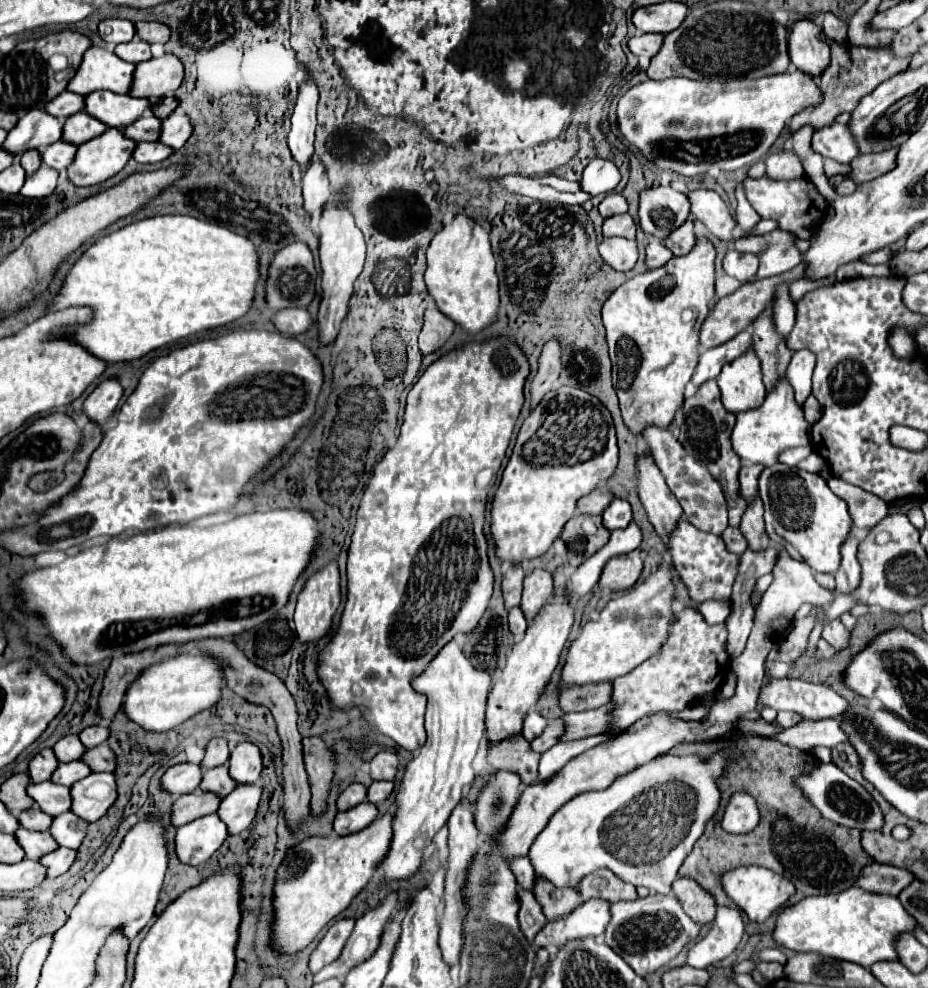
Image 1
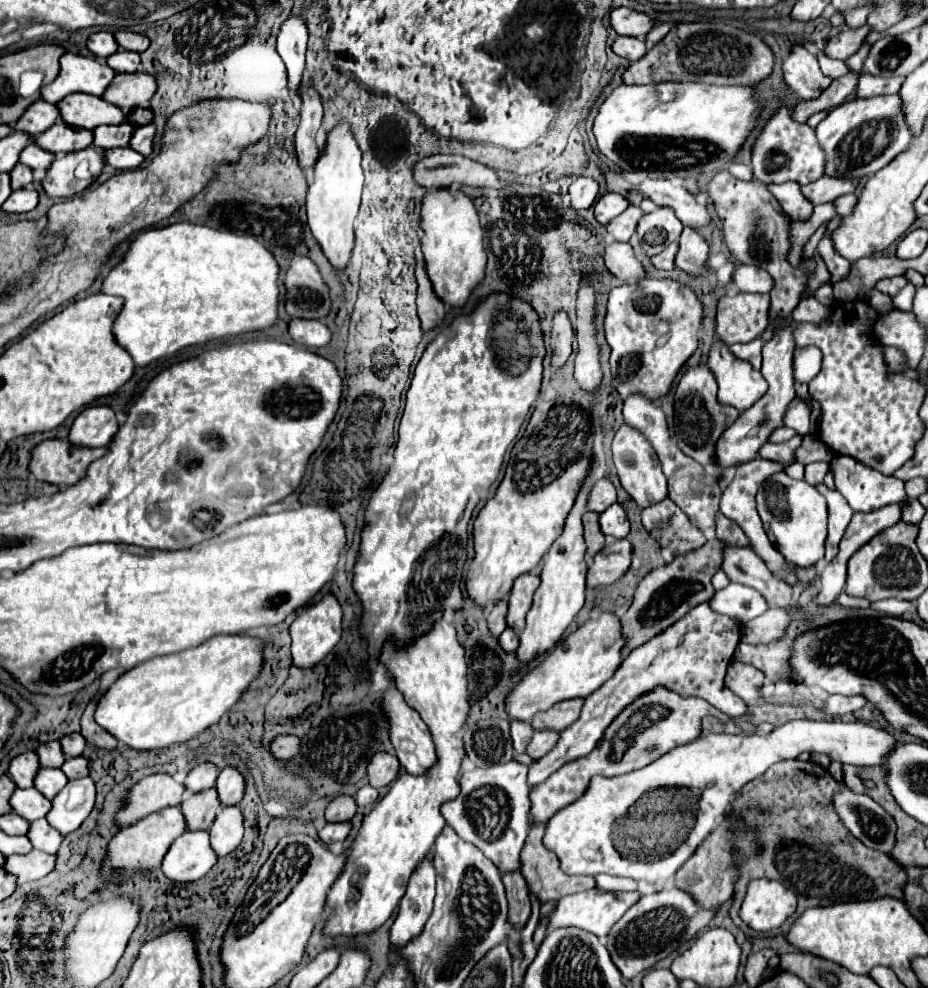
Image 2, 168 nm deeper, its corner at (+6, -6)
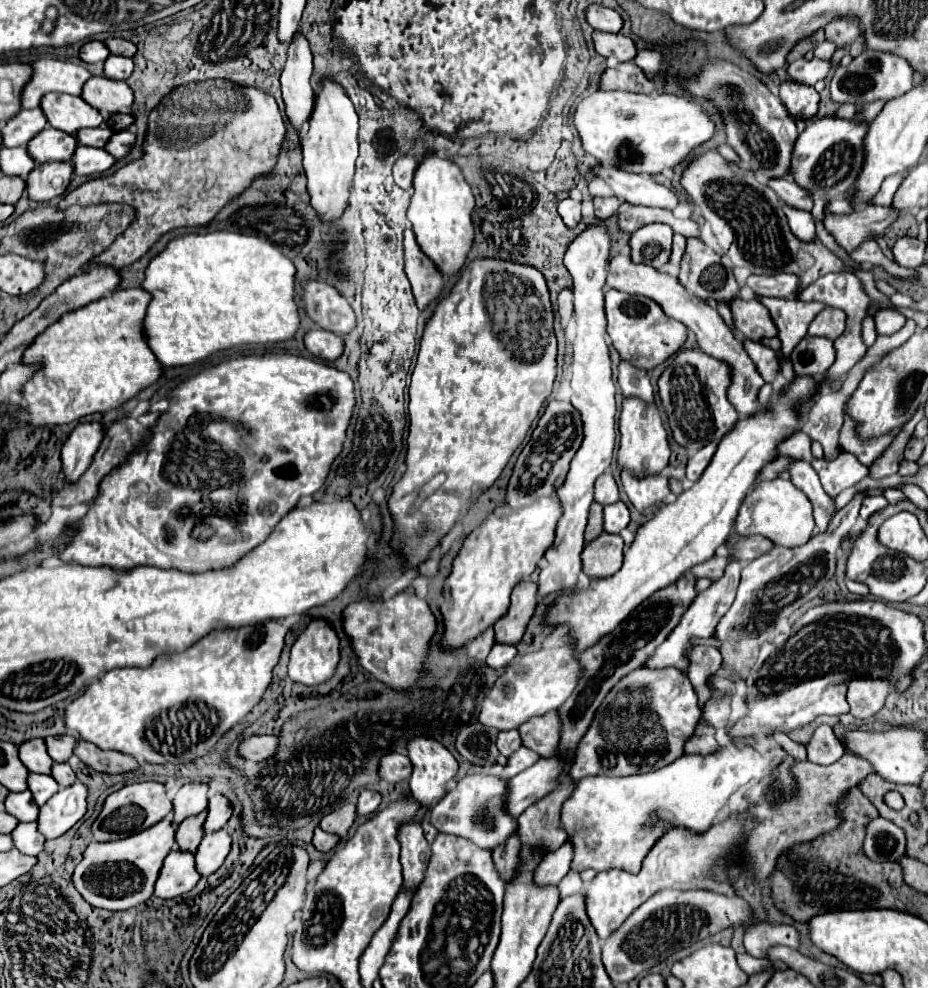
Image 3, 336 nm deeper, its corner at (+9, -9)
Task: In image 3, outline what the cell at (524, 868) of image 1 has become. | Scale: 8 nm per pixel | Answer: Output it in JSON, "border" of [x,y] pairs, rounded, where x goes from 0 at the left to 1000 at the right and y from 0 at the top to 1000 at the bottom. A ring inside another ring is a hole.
{"border":[[[502,784],[494,790],[491,799],[483,801],[478,809],[474,809],[470,817],[466,817],[463,833],[476,843],[500,847],[517,859],[532,861],[534,857],[543,857],[545,851],[556,843],[556,831],[545,819],[545,803],[545,788],[532,784]]]}

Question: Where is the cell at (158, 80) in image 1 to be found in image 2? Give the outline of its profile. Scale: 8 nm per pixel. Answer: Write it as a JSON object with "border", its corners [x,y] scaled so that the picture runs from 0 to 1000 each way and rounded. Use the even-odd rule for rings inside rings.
{"border":[[[126,75],[109,99],[113,99],[117,105],[130,109],[137,115],[143,109],[161,109],[161,101],[167,91],[169,87],[163,75]]]}

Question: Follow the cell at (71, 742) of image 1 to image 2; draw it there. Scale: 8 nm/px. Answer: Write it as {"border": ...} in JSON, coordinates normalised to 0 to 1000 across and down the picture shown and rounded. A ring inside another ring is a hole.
{"border":[[[48,751],[38,761],[42,765],[42,775],[44,777],[66,777],[68,771],[70,771],[70,765],[66,761],[64,751]]]}

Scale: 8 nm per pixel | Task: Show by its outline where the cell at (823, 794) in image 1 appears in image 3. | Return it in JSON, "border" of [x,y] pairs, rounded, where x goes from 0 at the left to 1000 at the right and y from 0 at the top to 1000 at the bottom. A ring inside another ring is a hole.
{"border":[[[944,827],[933,835],[931,863],[940,871],[968,871],[974,867],[976,847],[970,837],[953,827]]]}

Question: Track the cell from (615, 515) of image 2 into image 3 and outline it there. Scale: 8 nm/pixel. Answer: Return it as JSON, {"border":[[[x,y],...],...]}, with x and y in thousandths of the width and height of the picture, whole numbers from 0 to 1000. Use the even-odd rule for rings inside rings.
{"border":[[[670,507],[651,513],[651,537],[653,539],[668,539],[670,535],[675,535],[677,527],[679,527],[679,519]]]}

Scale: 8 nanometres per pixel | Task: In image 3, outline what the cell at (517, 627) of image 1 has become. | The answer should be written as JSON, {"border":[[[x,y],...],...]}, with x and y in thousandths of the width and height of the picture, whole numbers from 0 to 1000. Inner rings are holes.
{"border":[[[532,651],[532,655],[530,655],[530,659],[528,659],[524,671],[526,671],[528,675],[545,675],[545,673],[550,673],[550,671],[554,669],[556,661],[558,661],[558,659],[556,659],[554,653]]]}

